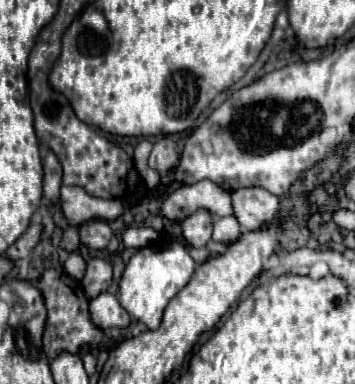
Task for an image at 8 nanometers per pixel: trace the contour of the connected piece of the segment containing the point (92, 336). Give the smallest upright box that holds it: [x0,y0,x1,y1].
[38,269,104,359]

